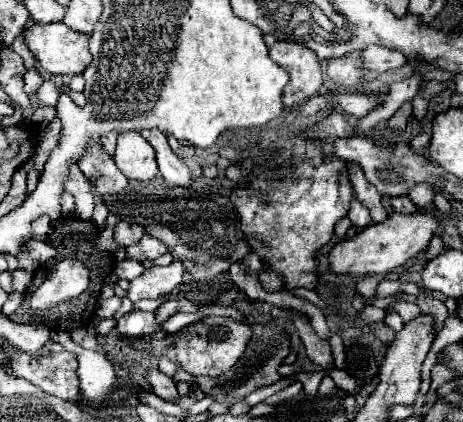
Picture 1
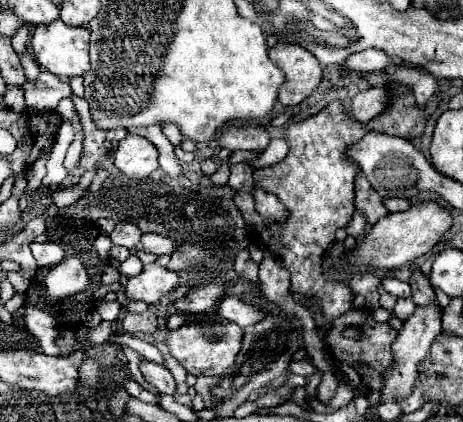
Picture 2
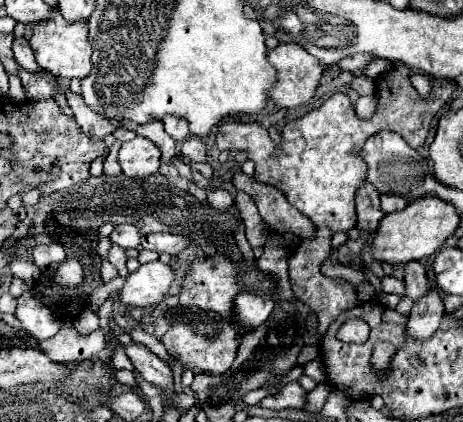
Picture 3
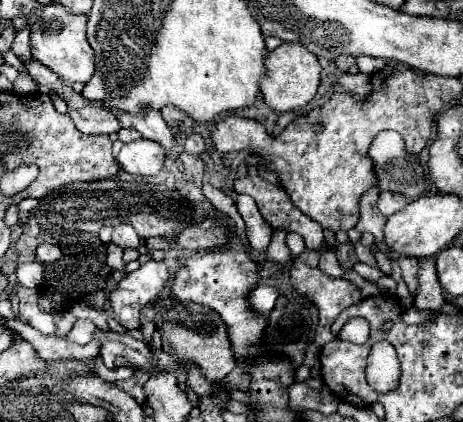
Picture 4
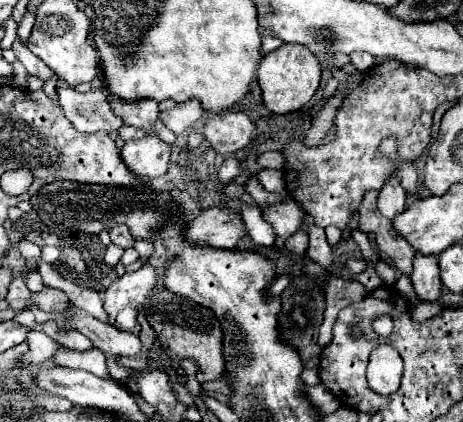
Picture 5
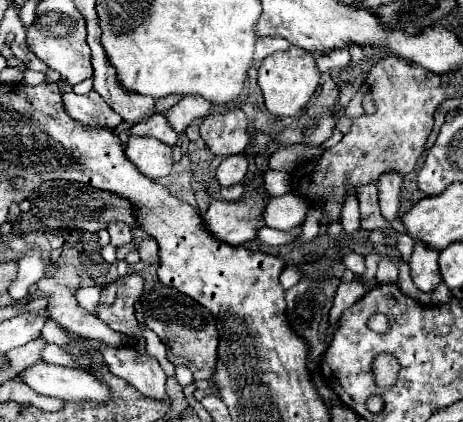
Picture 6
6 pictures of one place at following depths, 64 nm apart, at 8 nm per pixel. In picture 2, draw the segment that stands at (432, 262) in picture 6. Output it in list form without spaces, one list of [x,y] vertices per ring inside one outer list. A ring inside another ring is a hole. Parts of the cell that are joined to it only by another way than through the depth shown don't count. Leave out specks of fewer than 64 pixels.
[[[428,304],[424,308],[416,306],[414,314],[402,324],[402,330],[398,332],[396,342],[392,344],[392,354],[394,354],[394,366],[392,370],[386,374],[384,380],[384,388],[382,388],[382,402],[394,402],[400,398],[408,398],[414,390],[414,382],[418,376],[418,364],[424,360],[424,356],[428,354],[432,342],[436,340],[436,336],[442,332],[442,310],[438,304]]]

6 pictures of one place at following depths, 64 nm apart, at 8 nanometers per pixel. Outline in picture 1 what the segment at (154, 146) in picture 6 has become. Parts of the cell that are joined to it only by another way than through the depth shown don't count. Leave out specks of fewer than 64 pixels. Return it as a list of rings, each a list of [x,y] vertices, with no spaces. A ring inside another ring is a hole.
[[[124,132],[118,136],[114,162],[130,180],[150,180],[158,174],[154,148],[138,132]]]

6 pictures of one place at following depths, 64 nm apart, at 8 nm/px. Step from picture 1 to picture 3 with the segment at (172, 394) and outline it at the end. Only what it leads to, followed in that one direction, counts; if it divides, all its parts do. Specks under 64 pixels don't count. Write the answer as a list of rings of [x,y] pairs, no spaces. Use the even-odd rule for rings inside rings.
[[[130,342],[126,346],[122,346],[126,356],[130,358],[130,362],[134,364],[134,368],[142,374],[142,378],[154,386],[160,386],[164,390],[172,390],[174,388],[174,380],[172,380],[172,370],[168,368],[168,364],[164,360],[160,360],[156,354],[152,354],[146,346],[138,344],[138,342]]]

